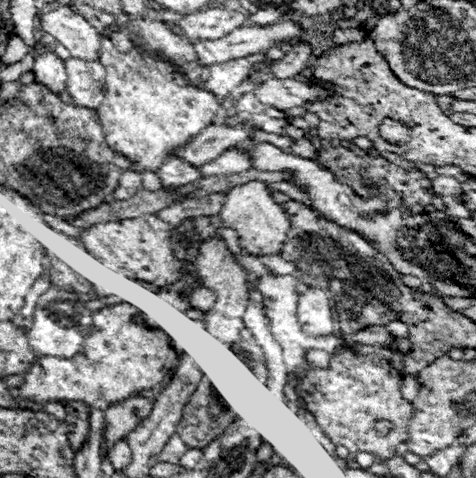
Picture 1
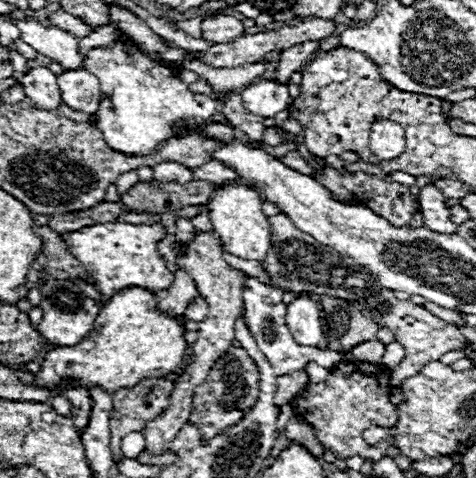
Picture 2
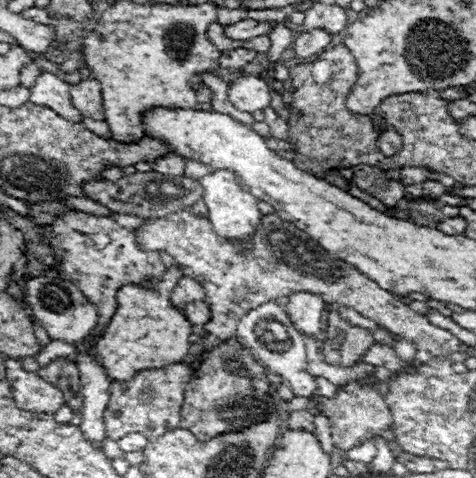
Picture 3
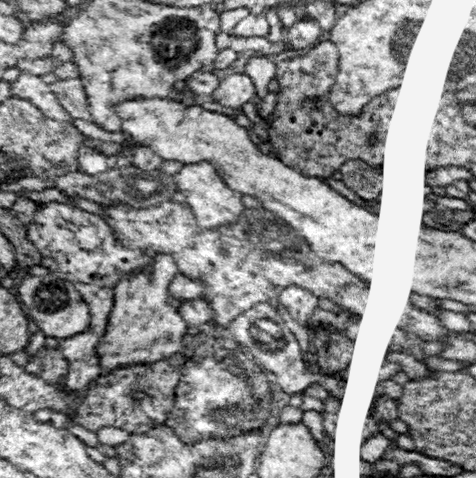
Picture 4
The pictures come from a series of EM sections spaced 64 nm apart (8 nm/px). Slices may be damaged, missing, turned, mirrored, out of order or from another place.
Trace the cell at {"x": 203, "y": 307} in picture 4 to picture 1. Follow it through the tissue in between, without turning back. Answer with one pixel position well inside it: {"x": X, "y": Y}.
{"x": 202, "y": 300}

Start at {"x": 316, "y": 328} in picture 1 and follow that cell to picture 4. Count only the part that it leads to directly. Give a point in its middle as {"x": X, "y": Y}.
{"x": 301, "y": 304}

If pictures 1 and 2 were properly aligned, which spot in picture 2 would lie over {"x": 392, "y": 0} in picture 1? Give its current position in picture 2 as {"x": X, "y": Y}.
{"x": 390, "y": 2}

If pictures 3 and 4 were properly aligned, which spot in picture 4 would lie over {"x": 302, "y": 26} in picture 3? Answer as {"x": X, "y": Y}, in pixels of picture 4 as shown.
{"x": 289, "y": 23}

